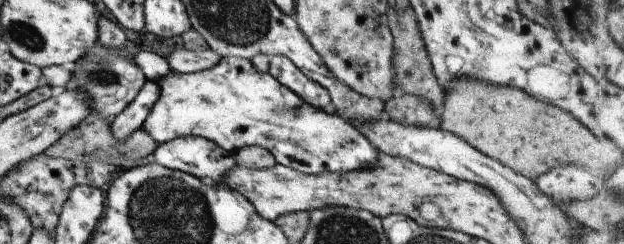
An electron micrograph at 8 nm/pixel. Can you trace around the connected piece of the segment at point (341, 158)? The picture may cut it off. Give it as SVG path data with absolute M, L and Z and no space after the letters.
M222 57L212 68L190 74L170 70L167 75L153 81L158 83L160 92L142 128L157 144L193 136L208 139L232 154L245 146L259 146L269 151L277 164L304 174L344 174L376 164L378 151L353 124L333 112L309 105L300 95L279 83L268 71L256 70L250 59Z

